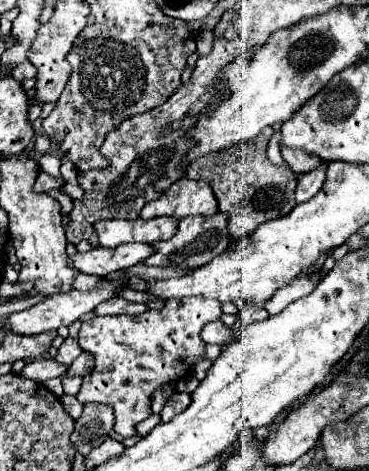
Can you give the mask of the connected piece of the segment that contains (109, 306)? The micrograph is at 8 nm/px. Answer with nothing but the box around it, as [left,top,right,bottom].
[94,297,148,315]

